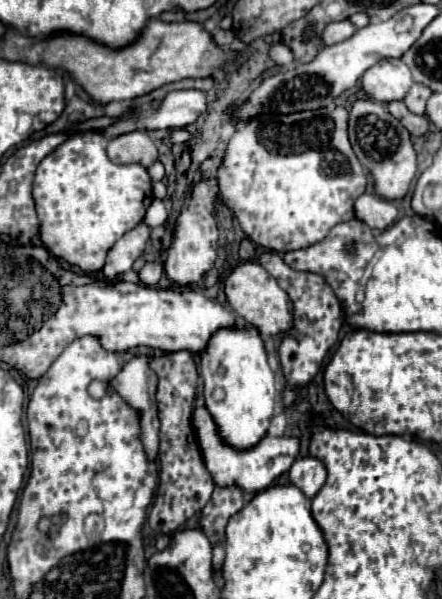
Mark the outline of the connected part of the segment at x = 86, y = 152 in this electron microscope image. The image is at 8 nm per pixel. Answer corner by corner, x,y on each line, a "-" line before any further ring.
73,133
55,147
41,163
33,181
33,199
41,219
41,241
55,255
71,265
79,265
85,273
99,273
105,265
107,251
123,233
143,221
153,201
151,179
143,165
115,165
105,153
105,137
97,133

